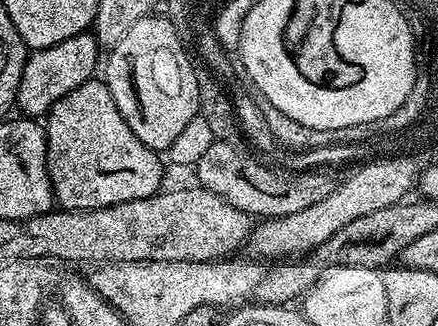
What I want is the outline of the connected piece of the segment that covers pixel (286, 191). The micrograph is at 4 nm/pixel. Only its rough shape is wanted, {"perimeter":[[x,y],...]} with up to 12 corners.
{"perimeter":[[213,141],[200,188],[253,219],[295,215],[335,191],[318,167],[276,173]]}

